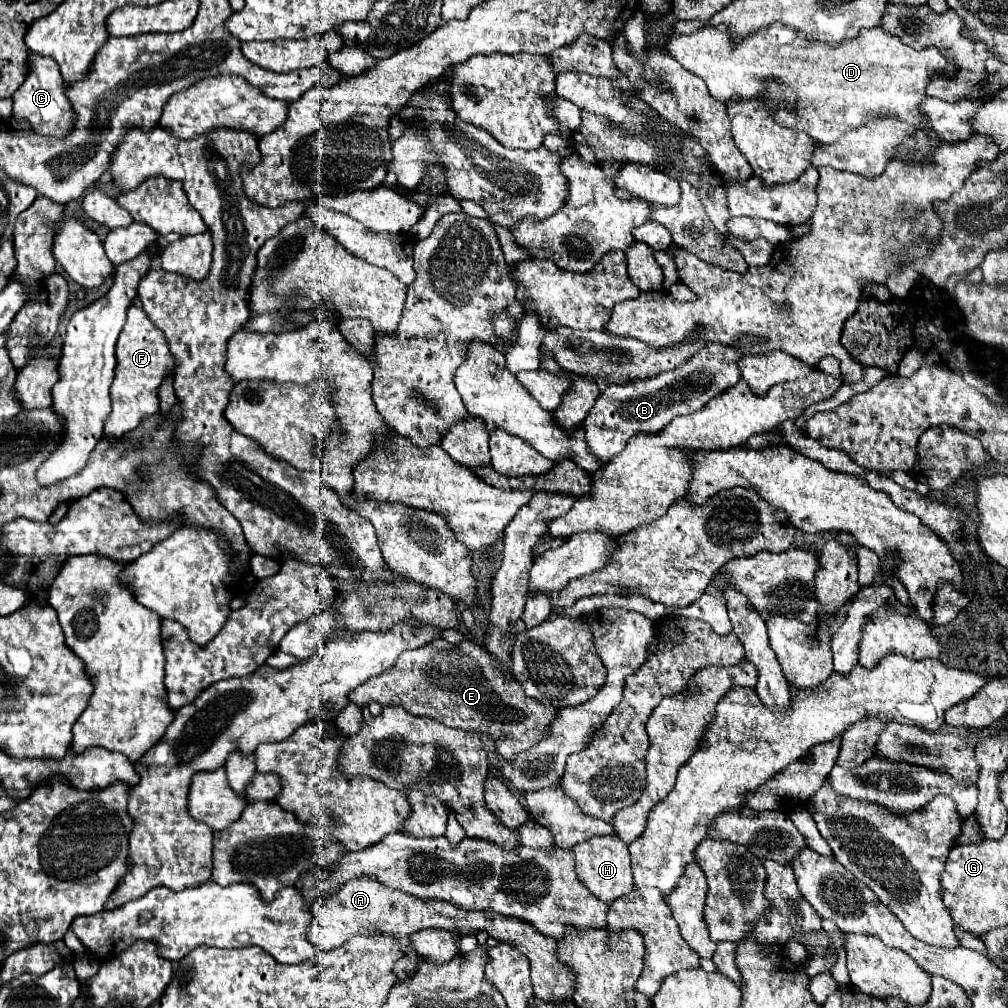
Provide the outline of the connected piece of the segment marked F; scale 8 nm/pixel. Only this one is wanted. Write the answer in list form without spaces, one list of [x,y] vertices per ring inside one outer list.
[[[131,305],[127,311],[125,327],[117,339],[117,377],[111,385],[111,403],[113,411],[105,421],[105,435],[123,437],[133,431],[143,417],[159,411],[157,389],[167,373],[173,373],[175,361],[169,353],[169,345],[165,333],[157,329],[141,307]]]

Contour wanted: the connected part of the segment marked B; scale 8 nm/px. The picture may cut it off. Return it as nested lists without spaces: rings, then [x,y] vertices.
[[[709,343],[675,371],[661,373],[645,381],[607,385],[597,397],[593,409],[587,413],[585,421],[581,423],[589,451],[605,465],[625,449],[625,443],[633,433],[657,433],[673,417],[695,413],[709,399],[721,395],[725,389],[733,387],[741,379],[741,371],[737,365],[739,359],[741,351],[733,349],[731,345]]]

